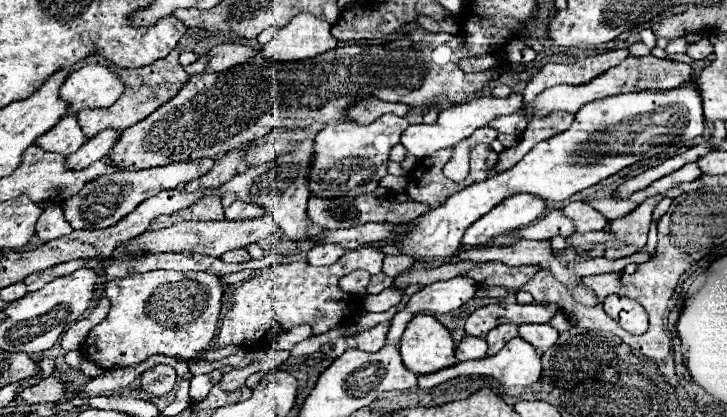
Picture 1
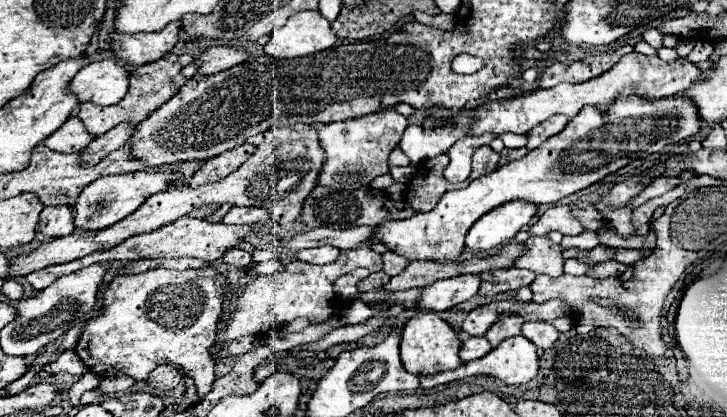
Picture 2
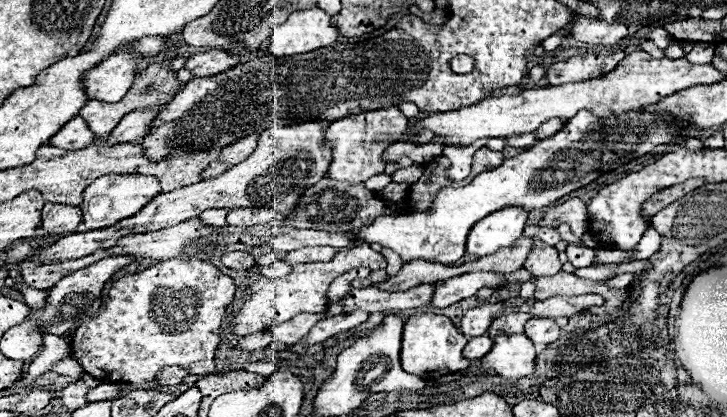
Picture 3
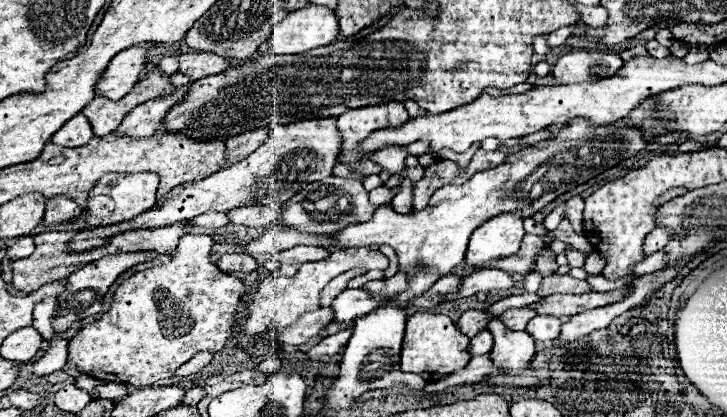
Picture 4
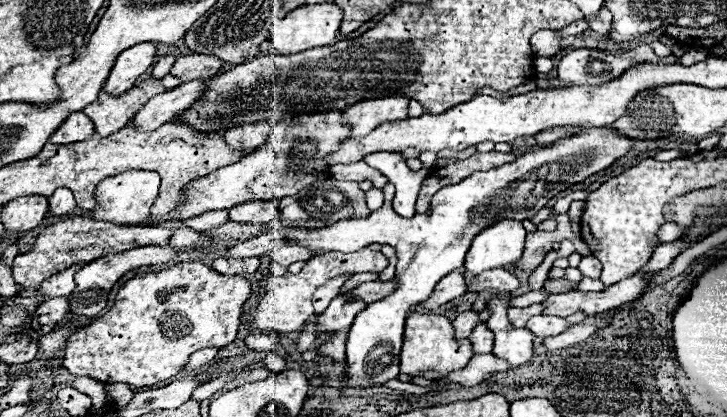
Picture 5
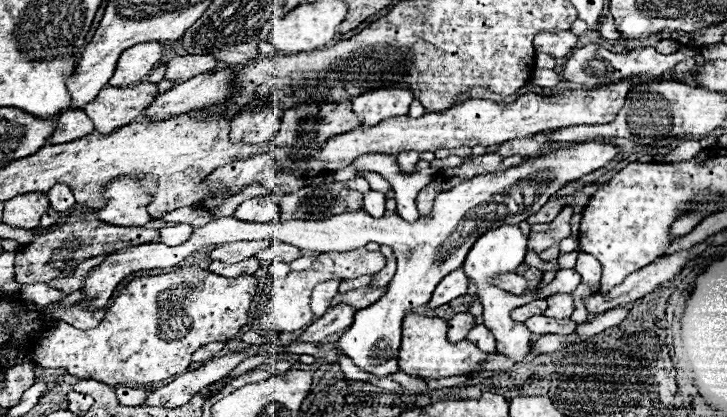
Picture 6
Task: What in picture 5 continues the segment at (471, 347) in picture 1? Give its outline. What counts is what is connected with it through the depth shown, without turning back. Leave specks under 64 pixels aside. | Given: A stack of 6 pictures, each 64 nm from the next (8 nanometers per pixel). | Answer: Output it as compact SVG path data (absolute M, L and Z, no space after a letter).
M480 324L470 334L470 342L472 342L474 354L490 354L492 352L492 346L494 346L494 334L484 324Z

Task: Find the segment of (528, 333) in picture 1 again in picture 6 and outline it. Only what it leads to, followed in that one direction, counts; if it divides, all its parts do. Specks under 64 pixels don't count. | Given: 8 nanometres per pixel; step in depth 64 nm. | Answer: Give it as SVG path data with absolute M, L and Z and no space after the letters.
M544 314L528 318L526 326L532 334L538 334L538 336L544 336L544 334L572 334L576 330L576 324L570 318L568 320L556 320L556 318L548 318Z

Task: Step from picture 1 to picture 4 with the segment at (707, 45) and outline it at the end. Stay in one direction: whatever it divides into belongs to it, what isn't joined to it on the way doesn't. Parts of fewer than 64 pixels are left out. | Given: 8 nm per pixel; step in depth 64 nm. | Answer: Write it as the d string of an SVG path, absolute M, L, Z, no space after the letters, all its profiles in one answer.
M698 44L698 46L692 46L688 50L688 54L682 58L684 62L688 64L700 64L700 62L706 62L710 60L710 48L706 44Z

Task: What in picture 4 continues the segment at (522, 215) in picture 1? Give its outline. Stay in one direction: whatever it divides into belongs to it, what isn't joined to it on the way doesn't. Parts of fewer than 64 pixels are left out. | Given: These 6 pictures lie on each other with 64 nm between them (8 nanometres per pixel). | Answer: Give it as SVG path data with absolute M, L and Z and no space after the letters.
M506 212L480 224L468 242L466 264L480 266L488 260L516 254L524 238L520 212Z

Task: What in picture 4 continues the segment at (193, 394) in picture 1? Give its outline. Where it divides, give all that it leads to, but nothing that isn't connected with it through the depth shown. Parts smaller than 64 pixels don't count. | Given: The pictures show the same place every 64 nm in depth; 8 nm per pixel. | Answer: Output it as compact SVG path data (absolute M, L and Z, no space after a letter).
M186 234L180 240L170 262L154 266L120 282L112 294L112 306L100 320L86 324L68 344L68 364L76 364L82 374L102 382L126 382L132 386L150 386L166 378L172 370L192 360L198 352L218 352L224 348L234 322L234 310L244 292L244 284L226 276L210 262L212 238L204 234Z

